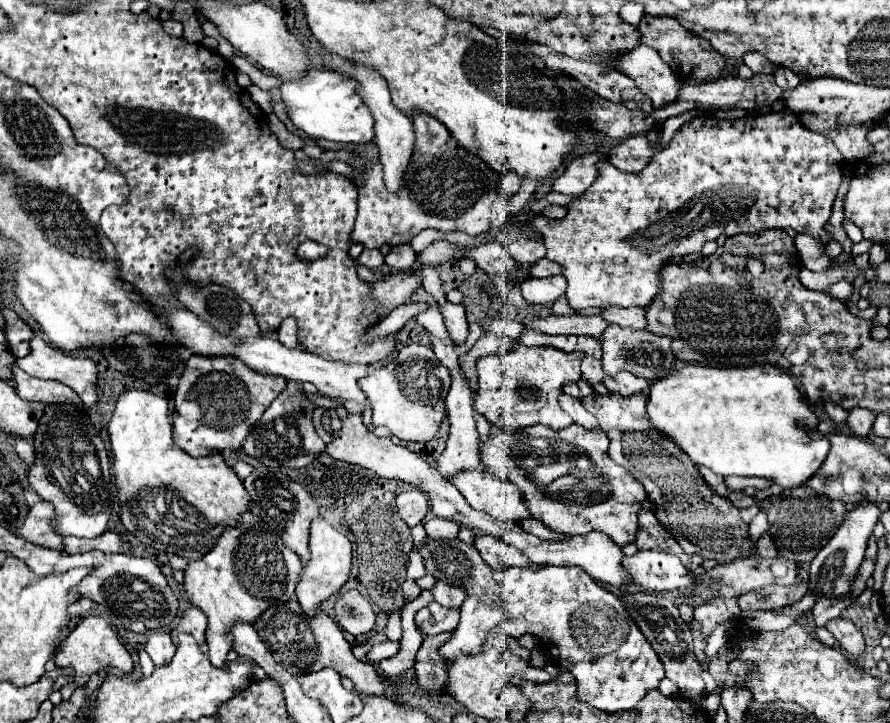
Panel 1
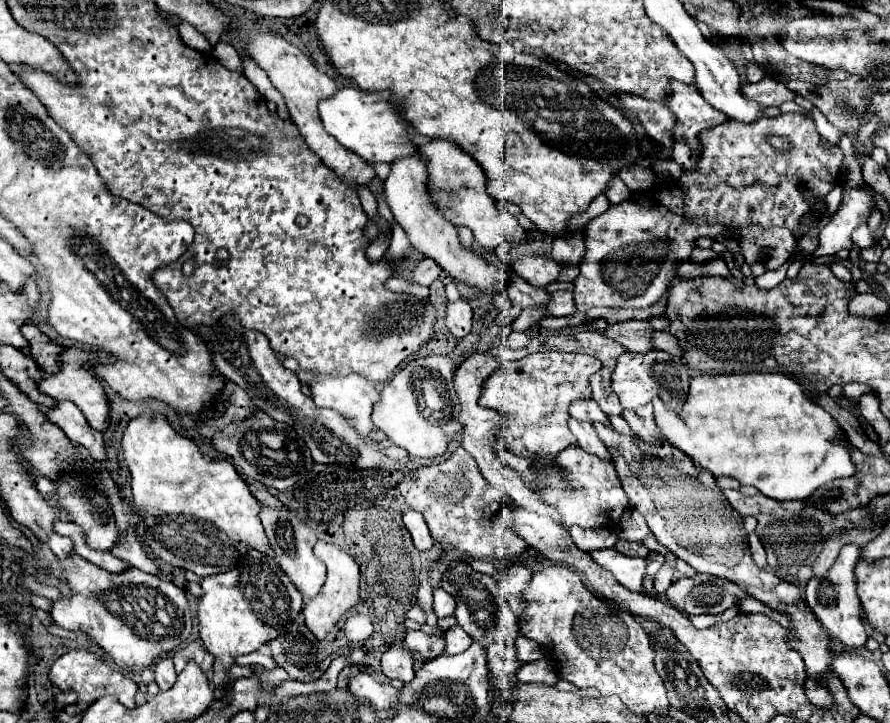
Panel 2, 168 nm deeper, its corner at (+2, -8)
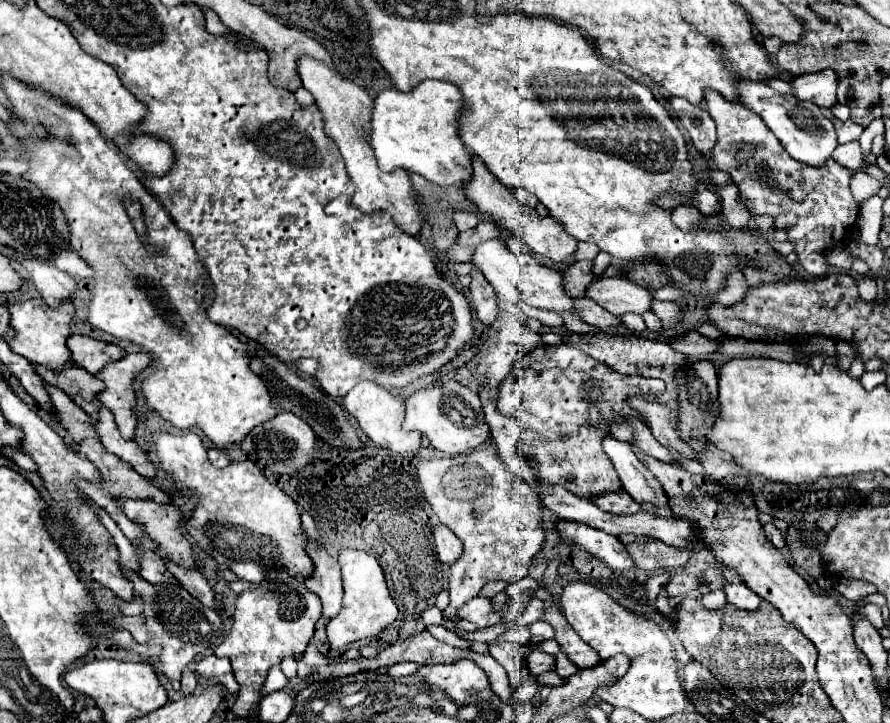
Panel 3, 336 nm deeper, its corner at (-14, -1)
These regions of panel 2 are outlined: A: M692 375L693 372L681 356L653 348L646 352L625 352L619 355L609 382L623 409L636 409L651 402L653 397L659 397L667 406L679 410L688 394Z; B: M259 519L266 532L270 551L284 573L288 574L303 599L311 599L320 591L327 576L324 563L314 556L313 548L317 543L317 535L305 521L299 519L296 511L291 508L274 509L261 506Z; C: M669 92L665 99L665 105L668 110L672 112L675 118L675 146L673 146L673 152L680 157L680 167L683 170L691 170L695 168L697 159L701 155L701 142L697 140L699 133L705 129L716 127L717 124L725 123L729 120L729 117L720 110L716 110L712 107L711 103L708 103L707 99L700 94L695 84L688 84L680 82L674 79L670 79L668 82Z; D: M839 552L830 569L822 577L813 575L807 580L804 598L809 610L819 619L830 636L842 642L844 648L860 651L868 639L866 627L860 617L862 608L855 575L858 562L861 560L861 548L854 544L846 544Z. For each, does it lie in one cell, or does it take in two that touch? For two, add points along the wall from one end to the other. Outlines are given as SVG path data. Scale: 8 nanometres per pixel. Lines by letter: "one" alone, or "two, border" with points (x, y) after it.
A: one
B: one
C: one
D: one

